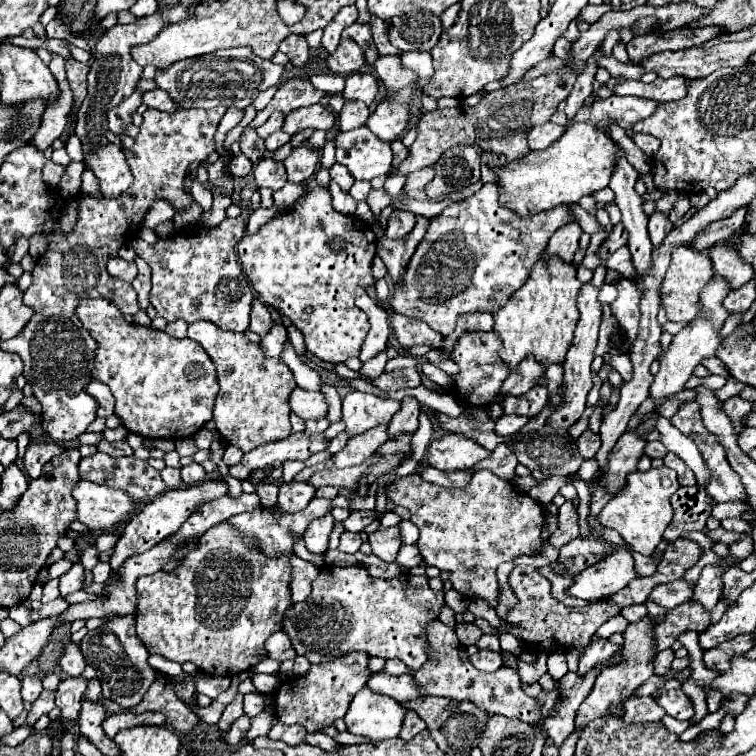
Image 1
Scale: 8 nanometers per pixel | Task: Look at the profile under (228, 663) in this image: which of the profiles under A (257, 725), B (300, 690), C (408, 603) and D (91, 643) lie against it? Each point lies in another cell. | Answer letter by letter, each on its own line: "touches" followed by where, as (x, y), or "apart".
A: apart
B: apart
C: touches (284, 615)
D: touches (140, 637)

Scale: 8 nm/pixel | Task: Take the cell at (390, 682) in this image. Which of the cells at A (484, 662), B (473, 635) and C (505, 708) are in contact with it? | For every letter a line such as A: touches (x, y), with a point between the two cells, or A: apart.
A: apart
B: apart
C: touches (417, 684)

